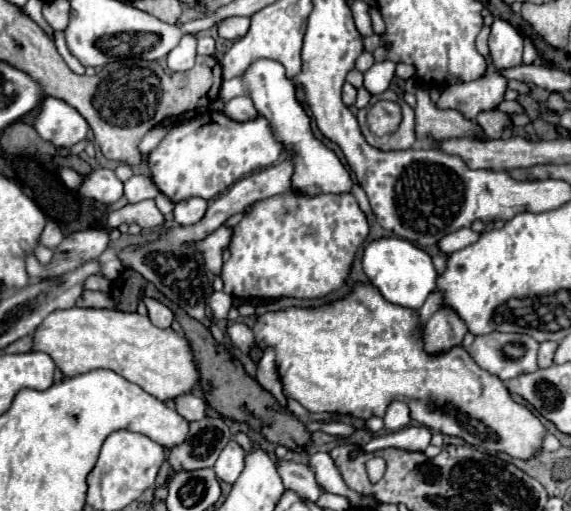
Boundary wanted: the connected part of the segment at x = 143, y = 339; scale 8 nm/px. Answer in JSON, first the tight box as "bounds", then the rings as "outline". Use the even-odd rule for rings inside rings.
{"bounds":[33,307,199,403],"outline":[[[79,307],[55,311],[35,331],[33,351],[47,353],[55,361],[55,365],[63,371],[65,377],[75,377],[95,369],[111,369],[163,403],[175,401],[175,397],[191,393],[199,385],[199,369],[195,365],[195,357],[191,353],[191,343],[187,341],[187,337],[183,333],[173,331],[171,327],[159,329],[151,323],[147,315],[139,313],[125,313],[119,309],[79,309]]]}

